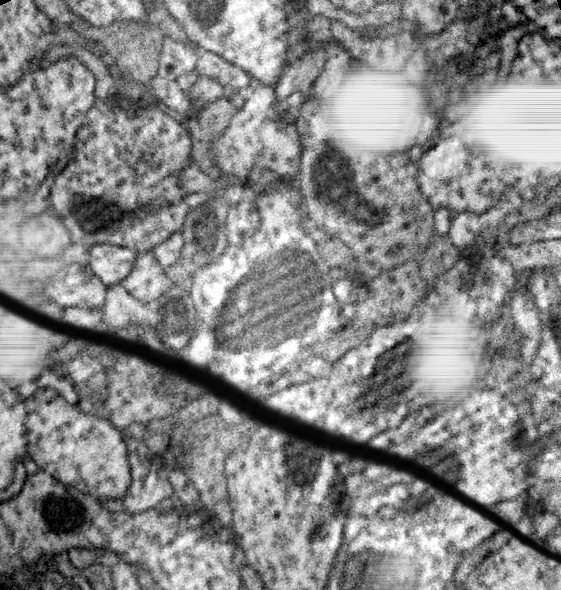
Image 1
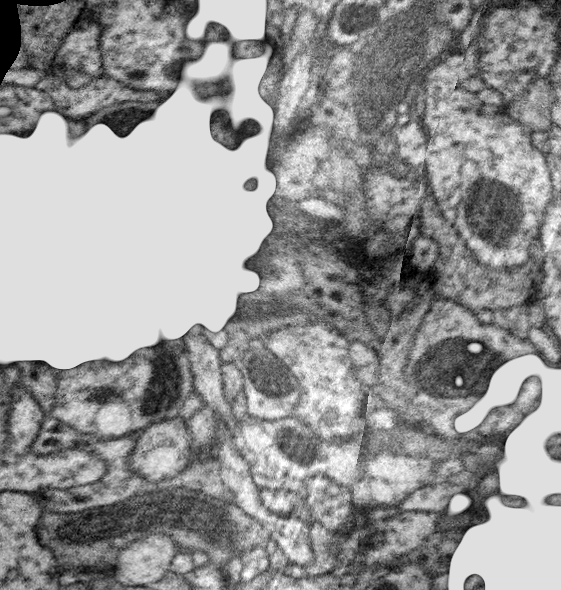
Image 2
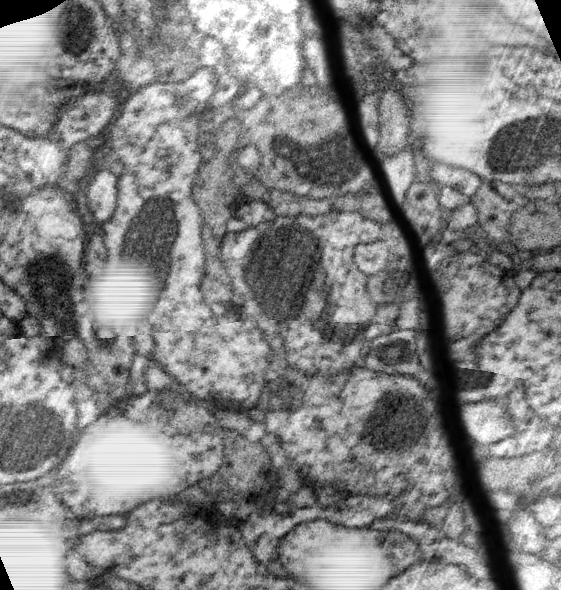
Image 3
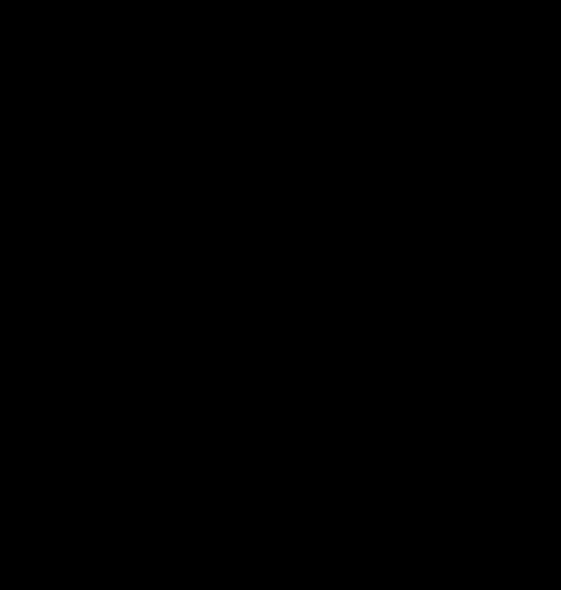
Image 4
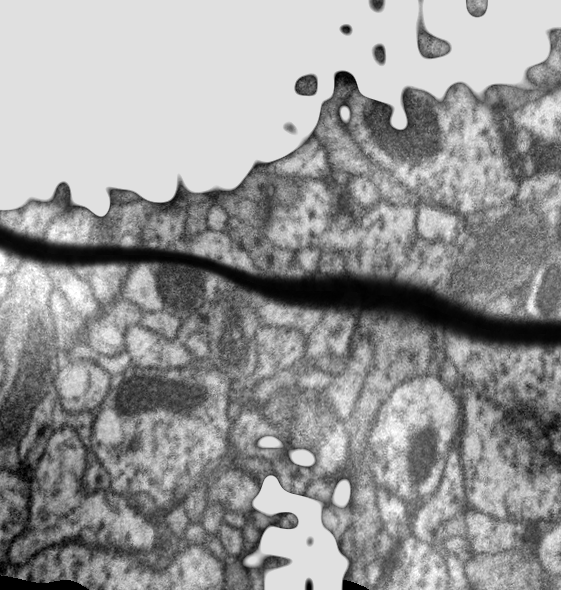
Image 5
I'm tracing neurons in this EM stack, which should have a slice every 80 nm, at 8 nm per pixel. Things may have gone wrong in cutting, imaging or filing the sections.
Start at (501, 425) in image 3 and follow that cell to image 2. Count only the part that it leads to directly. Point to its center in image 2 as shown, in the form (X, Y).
(163, 450)

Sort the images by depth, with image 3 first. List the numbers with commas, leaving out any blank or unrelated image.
3, 1, 5, 2

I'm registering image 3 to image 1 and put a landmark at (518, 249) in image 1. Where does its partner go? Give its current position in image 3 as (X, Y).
(158, 74)

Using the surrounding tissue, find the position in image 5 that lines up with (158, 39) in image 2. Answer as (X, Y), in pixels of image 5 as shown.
(512, 459)

